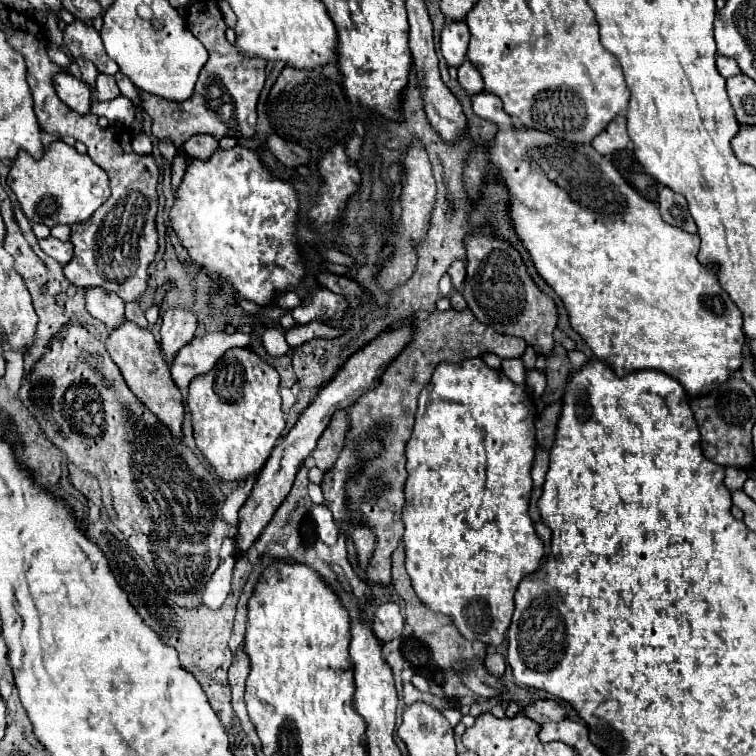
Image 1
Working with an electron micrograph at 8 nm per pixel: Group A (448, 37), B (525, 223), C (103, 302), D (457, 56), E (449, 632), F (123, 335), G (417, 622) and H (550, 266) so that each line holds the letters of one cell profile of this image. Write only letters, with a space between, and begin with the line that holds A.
A D
B H
C
E G
F

